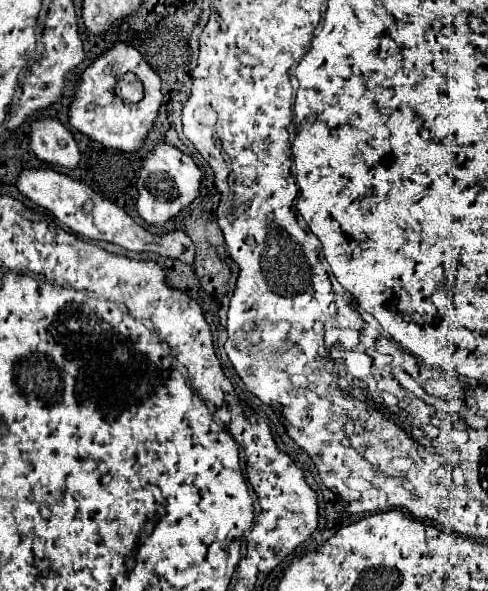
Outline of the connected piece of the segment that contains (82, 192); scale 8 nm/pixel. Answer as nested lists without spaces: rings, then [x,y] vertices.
[[[54,169],[22,171],[16,181],[16,187],[22,195],[32,199],[36,205],[48,209],[60,223],[64,223],[72,233],[76,233],[84,239],[114,243],[114,245],[120,245],[122,249],[134,251],[134,253],[156,253],[162,257],[178,259],[186,265],[194,263],[194,253],[196,253],[194,243],[182,229],[166,233],[166,235],[152,235],[144,227],[140,227],[124,209],[114,205],[110,199],[98,195],[88,185],[84,185],[60,171],[54,171]]]

